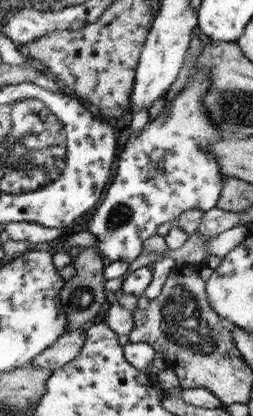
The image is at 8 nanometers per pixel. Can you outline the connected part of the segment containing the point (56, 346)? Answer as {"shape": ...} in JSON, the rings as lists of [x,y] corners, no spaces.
{"shape":[[[83,329],[70,330],[62,335],[56,343],[50,345],[50,348],[34,357],[32,366],[49,371],[66,366],[80,355],[84,341],[86,341],[86,332]]]}

